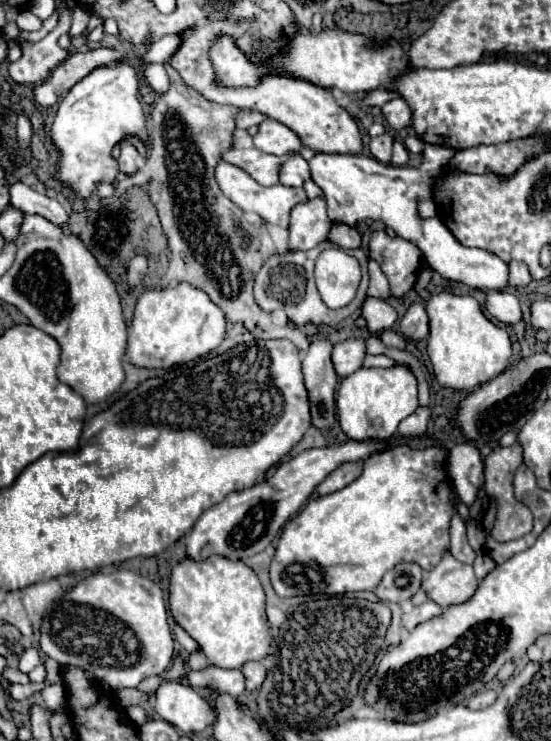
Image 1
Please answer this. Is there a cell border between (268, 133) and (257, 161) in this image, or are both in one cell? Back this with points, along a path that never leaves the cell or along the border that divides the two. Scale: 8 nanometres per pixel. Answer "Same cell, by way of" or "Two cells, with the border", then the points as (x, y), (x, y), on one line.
Two cells, with the border (253, 146), (255, 148), (258, 148), (260, 151), (275, 156), (284, 156), (288, 153), (295, 154)

